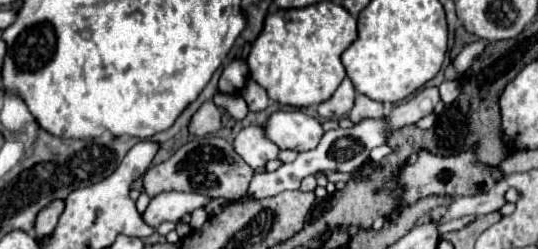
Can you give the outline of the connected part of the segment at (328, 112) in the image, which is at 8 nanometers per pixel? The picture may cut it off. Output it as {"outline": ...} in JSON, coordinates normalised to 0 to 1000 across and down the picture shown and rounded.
{"outline":[[[649,309],[638,317],[638,333],[630,341],[630,357],[619,373],[619,390],[604,414],[597,414],[589,430],[593,462],[600,478],[619,478],[619,470],[641,470],[649,454],[649,438],[656,438],[656,406],[664,390],[664,365],[652,333]]]}

